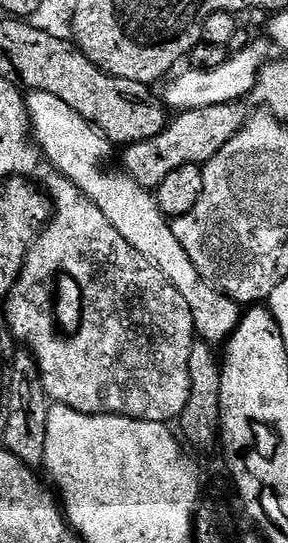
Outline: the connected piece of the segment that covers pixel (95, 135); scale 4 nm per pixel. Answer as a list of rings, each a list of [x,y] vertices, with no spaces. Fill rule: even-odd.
[[[30,91],[25,98],[27,114],[30,116],[32,139],[42,152],[44,159],[52,169],[65,175],[71,183],[85,196],[89,196],[97,208],[108,217],[117,232],[128,241],[133,248],[145,256],[170,280],[181,296],[185,296],[185,304],[189,304],[189,312],[193,312],[195,333],[208,344],[226,343],[232,334],[241,326],[241,306],[227,294],[215,291],[201,278],[200,272],[189,260],[181,242],[177,240],[171,228],[172,223],[160,212],[154,193],[137,184],[126,171],[107,172],[103,160],[107,159],[112,143],[83,116],[77,115],[75,109],[58,99],[53,93]]]

